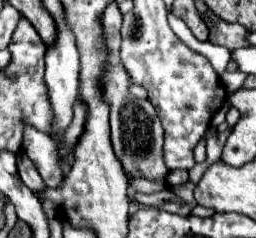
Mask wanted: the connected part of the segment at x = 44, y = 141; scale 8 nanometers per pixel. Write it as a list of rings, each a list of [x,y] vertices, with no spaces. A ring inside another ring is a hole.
[[[26,124],[22,146],[24,146],[26,154],[30,156],[30,160],[36,164],[40,176],[44,178],[44,184],[48,188],[56,188],[64,178],[64,170],[60,166],[60,158],[56,154],[56,148],[54,148],[54,142],[50,140],[50,136],[42,134],[36,128],[30,128],[30,124]]]

